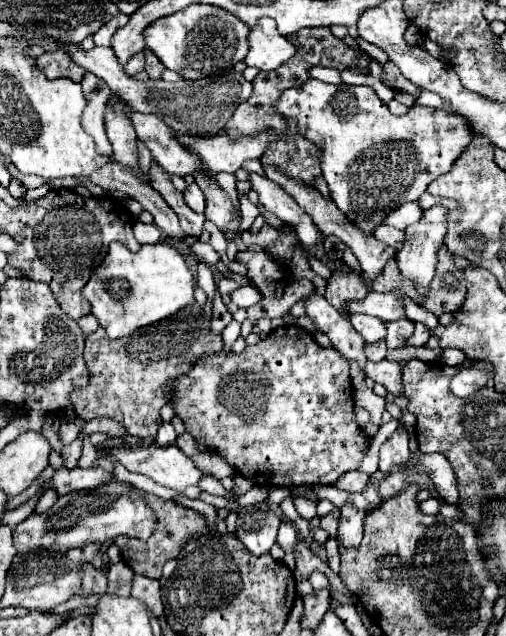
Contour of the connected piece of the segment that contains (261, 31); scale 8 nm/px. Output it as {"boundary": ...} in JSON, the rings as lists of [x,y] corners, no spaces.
{"boundary":[[[260,18],[260,26],[256,26],[256,30],[250,30],[248,44],[250,50],[244,62],[260,70],[274,70],[296,54],[296,46],[280,36],[272,18]]]}

